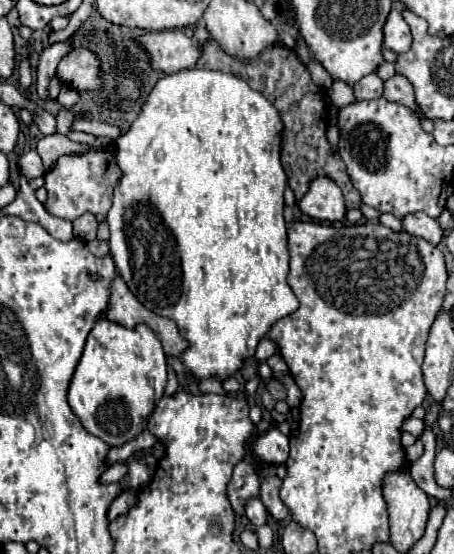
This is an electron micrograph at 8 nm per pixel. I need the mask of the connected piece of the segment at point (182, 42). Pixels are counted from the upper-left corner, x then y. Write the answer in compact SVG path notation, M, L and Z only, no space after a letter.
M197 25L193 37L183 35L183 31L159 31L143 35L141 43L159 71L173 73L185 67L195 67L205 41L209 39L209 31L203 25Z

